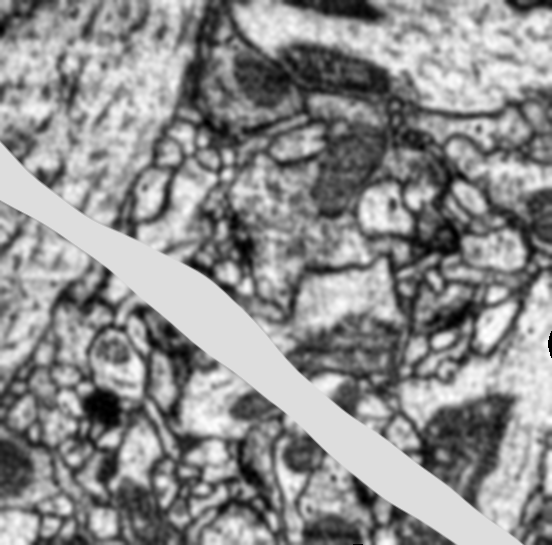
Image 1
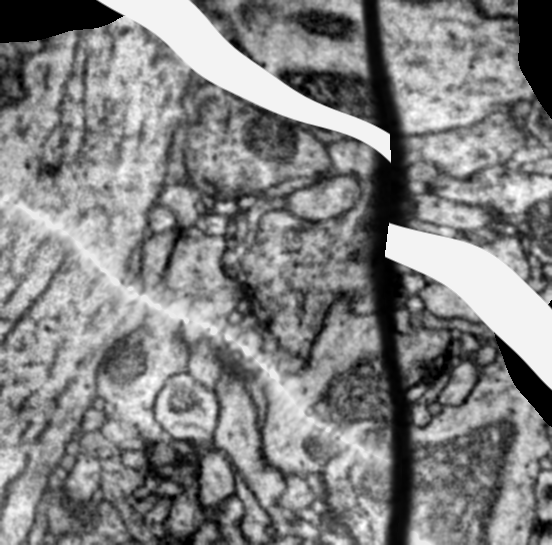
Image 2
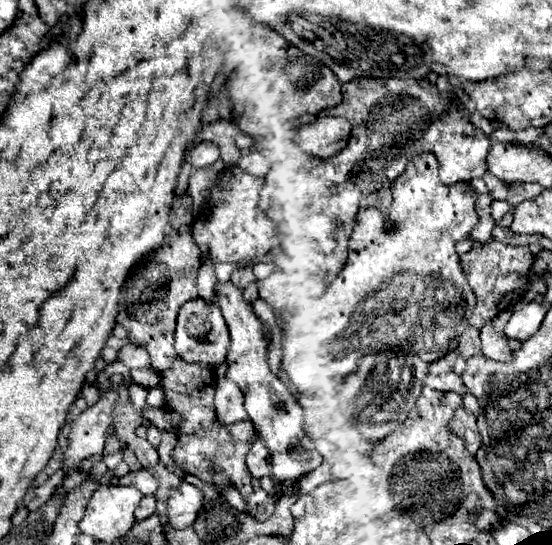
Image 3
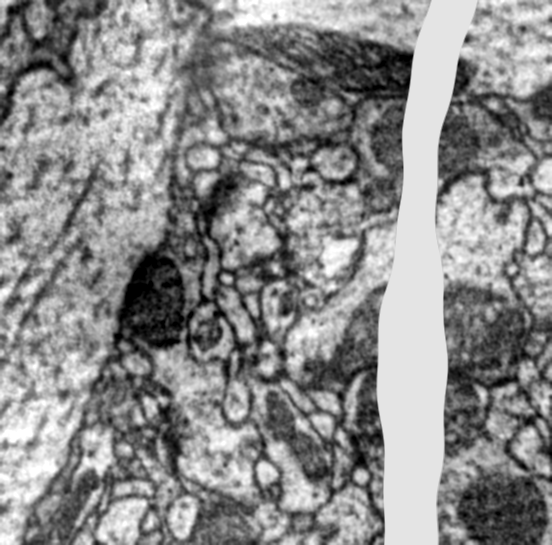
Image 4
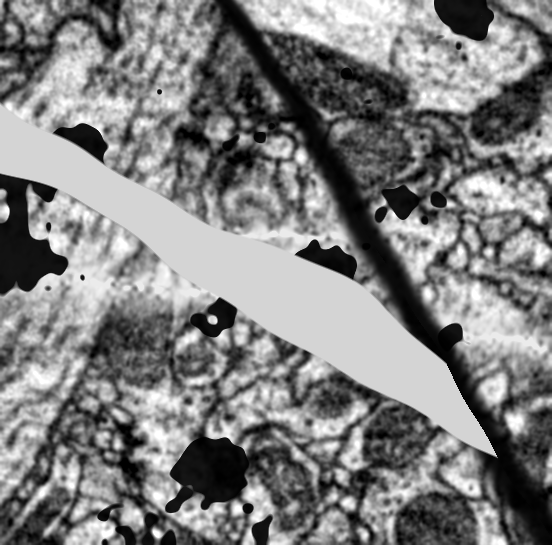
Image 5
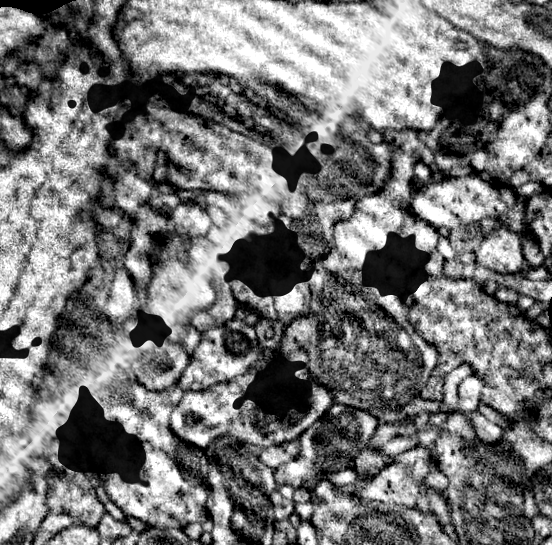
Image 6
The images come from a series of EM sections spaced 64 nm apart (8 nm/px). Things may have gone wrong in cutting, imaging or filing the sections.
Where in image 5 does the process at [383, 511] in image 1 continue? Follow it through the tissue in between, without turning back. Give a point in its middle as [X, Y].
[464, 472]

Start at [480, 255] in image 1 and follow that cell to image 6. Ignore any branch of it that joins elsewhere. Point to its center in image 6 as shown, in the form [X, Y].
[501, 252]

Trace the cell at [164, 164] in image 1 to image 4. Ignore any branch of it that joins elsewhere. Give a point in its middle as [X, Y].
[202, 158]

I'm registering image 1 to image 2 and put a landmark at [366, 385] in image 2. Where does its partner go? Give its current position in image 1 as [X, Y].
[340, 337]

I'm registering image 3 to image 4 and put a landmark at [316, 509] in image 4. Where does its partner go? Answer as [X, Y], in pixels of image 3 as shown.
[298, 501]

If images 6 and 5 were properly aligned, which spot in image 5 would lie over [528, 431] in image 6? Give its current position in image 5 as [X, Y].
[545, 439]

